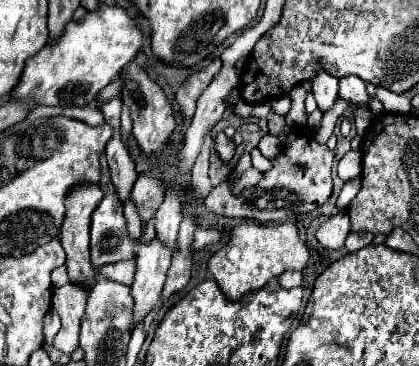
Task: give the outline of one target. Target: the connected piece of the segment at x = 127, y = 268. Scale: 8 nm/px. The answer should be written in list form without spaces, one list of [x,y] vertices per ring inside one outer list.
[[[134,255],[134,259],[104,265],[104,267],[98,269],[98,273],[102,273],[106,279],[122,283],[122,285],[132,285],[132,279],[134,279],[134,273],[136,273],[136,255]]]

